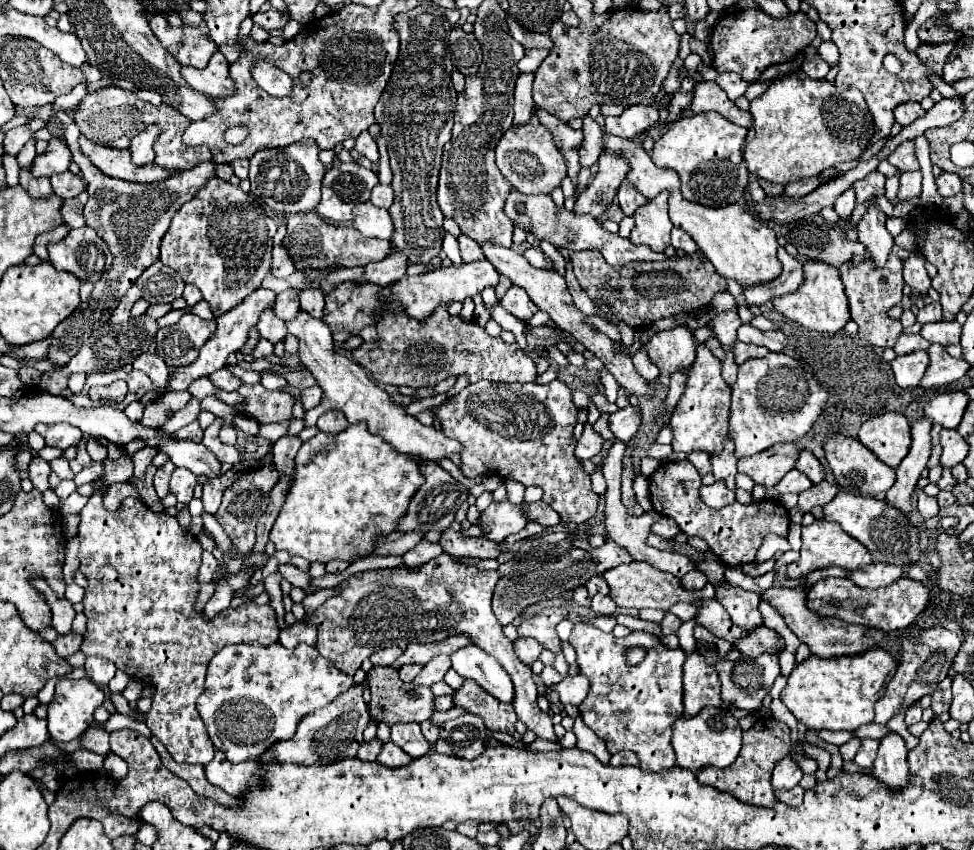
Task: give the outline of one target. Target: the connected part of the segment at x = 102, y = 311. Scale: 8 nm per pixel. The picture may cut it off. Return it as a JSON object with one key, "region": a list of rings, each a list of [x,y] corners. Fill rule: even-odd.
{"region":[[[61,112],[59,122],[65,128],[65,142],[73,152],[73,162],[81,168],[83,180],[87,182],[87,192],[89,192],[89,202],[85,206],[87,226],[91,226],[99,234],[99,238],[105,240],[105,244],[115,256],[107,274],[103,274],[103,278],[97,280],[89,302],[81,304],[79,310],[75,310],[75,314],[71,314],[69,318],[65,318],[51,334],[51,348],[47,352],[47,360],[55,364],[67,364],[73,358],[73,354],[79,350],[79,346],[91,336],[91,332],[103,326],[111,318],[119,300],[139,278],[139,274],[159,258],[159,244],[173,216],[185,202],[195,198],[195,194],[207,184],[209,178],[215,176],[215,162],[207,160],[191,170],[185,170],[179,176],[171,176],[163,182],[153,182],[153,184],[135,184],[135,182],[109,178],[81,152],[79,148],[81,132],[71,120],[71,116],[67,112]]]}

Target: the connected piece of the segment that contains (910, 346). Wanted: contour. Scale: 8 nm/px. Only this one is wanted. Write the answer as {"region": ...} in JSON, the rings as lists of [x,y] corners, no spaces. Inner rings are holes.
{"region":[[[901,334],[893,346],[897,354],[909,354],[915,350],[927,350],[929,342],[921,334]]]}

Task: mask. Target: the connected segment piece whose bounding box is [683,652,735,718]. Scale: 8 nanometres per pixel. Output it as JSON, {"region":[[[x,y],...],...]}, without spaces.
{"region":[[[699,652],[687,656],[683,668],[683,718],[695,716],[705,706],[735,708],[735,704],[729,704],[721,698],[719,686],[717,670],[709,666]]]}

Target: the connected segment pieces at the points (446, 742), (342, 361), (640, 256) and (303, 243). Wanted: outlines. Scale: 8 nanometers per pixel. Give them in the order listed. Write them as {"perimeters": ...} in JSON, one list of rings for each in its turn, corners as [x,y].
{"perimeters":[[[[463,714],[455,720],[447,720],[441,726],[441,734],[435,744],[435,750],[441,754],[473,760],[485,750],[483,744],[485,732],[487,728],[483,718],[475,714]]],[[[299,310],[295,320],[289,320],[285,324],[287,332],[299,340],[299,356],[303,366],[313,374],[313,378],[323,390],[321,404],[317,408],[307,410],[305,426],[315,426],[319,414],[325,414],[327,410],[339,410],[345,414],[349,424],[365,422],[371,434],[379,434],[383,440],[393,444],[395,450],[399,450],[401,454],[419,454],[425,460],[441,460],[447,458],[451,452],[459,452],[459,442],[443,436],[443,432],[435,430],[433,426],[419,424],[417,418],[409,416],[403,406],[391,402],[387,392],[379,388],[359,364],[349,360],[345,354],[337,352],[333,346],[331,330],[323,320],[317,320],[305,310]]],[[[511,190],[507,200],[505,200],[505,214],[517,224],[521,226],[527,234],[537,236],[539,240],[547,240],[557,242],[553,246],[557,248],[567,248],[571,252],[577,250],[599,250],[605,258],[607,264],[629,264],[629,262],[651,262],[651,260],[665,260],[665,254],[657,254],[653,250],[647,250],[647,246],[633,246],[629,242],[629,238],[619,238],[617,234],[611,234],[607,230],[603,230],[603,226],[589,214],[575,214],[575,212],[567,212],[565,208],[557,208],[553,198],[549,194],[537,194],[537,196],[527,196],[521,194],[517,190]]],[[[315,212],[307,214],[295,214],[287,222],[287,236],[283,240],[283,246],[291,254],[295,268],[303,270],[305,266],[365,266],[369,262],[379,262],[391,254],[389,240],[377,240],[377,238],[363,238],[353,226],[335,226],[319,218]]]]}

